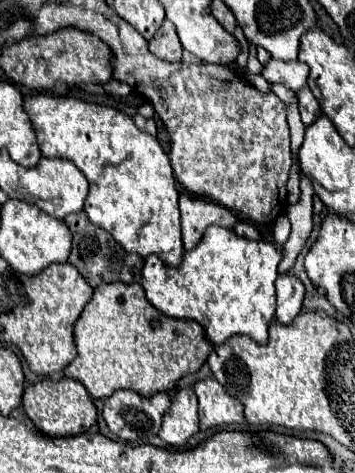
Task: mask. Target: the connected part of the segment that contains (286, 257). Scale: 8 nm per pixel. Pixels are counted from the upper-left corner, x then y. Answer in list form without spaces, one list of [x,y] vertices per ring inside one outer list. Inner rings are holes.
[[[306,175],[300,179],[300,199],[288,207],[288,219],[292,223],[292,233],[282,247],[282,261],[278,265],[278,273],[288,273],[304,247],[310,231],[312,231],[312,195],[314,189],[306,181]]]

